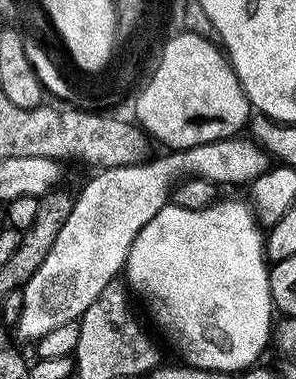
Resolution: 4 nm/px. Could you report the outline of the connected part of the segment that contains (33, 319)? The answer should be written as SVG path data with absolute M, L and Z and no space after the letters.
M248 138L203 144L197 148L174 150L164 155L168 156L158 158L150 164L144 162L135 166L105 169L98 174L100 176L85 186L81 196L77 197L75 208L67 219L66 226L62 228L58 241L50 252L50 257L23 289L25 292L24 310L16 327L16 333L20 339L36 344L48 334L64 326L79 323L109 285L115 283L118 278L116 276L125 271L134 242L139 238L142 230L164 208L169 207L175 190L181 183L189 179L198 179L210 181L220 188L242 184L250 186L270 168L268 154L259 144Z

